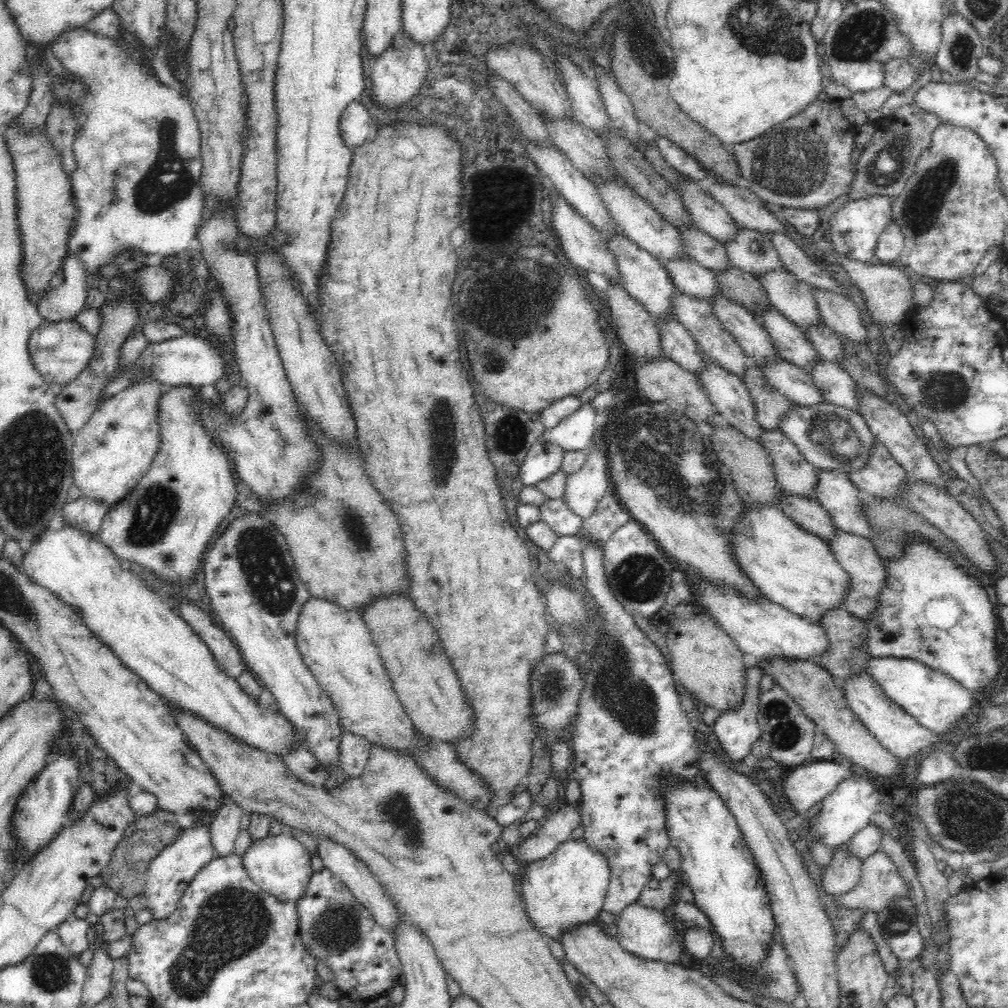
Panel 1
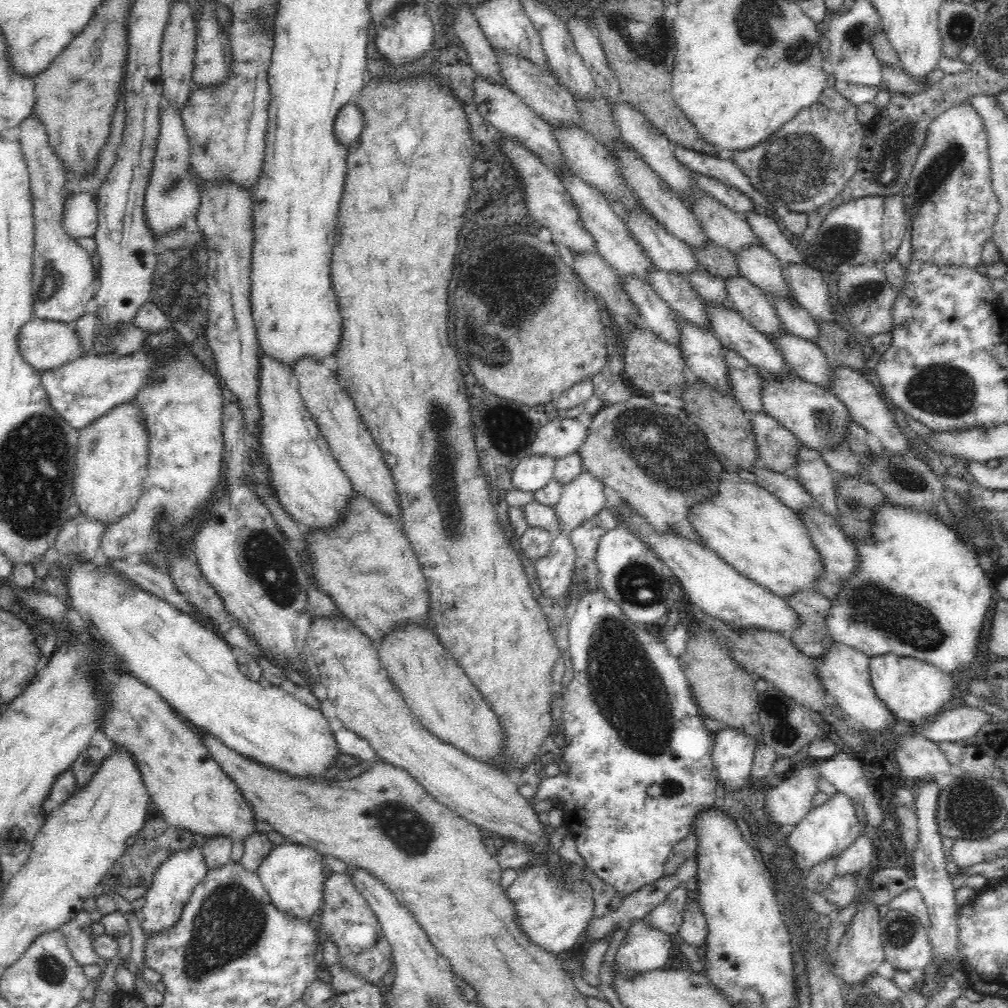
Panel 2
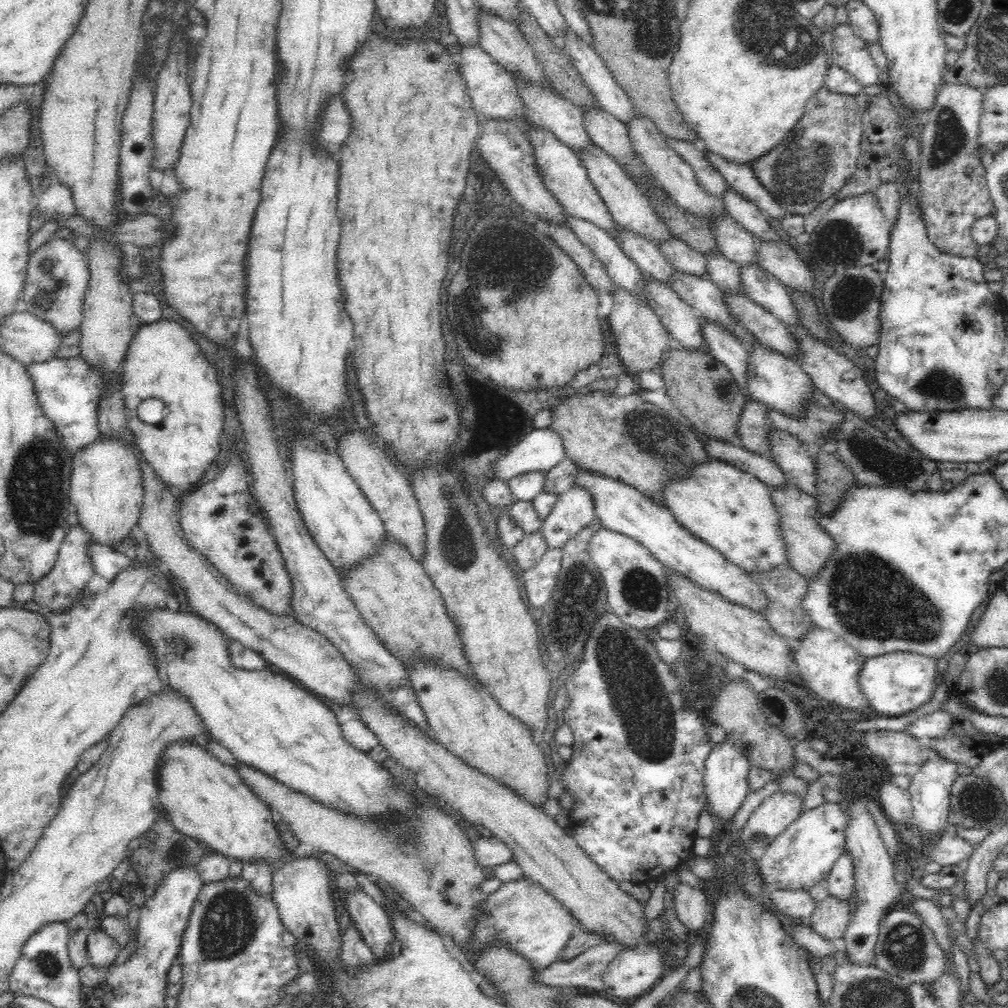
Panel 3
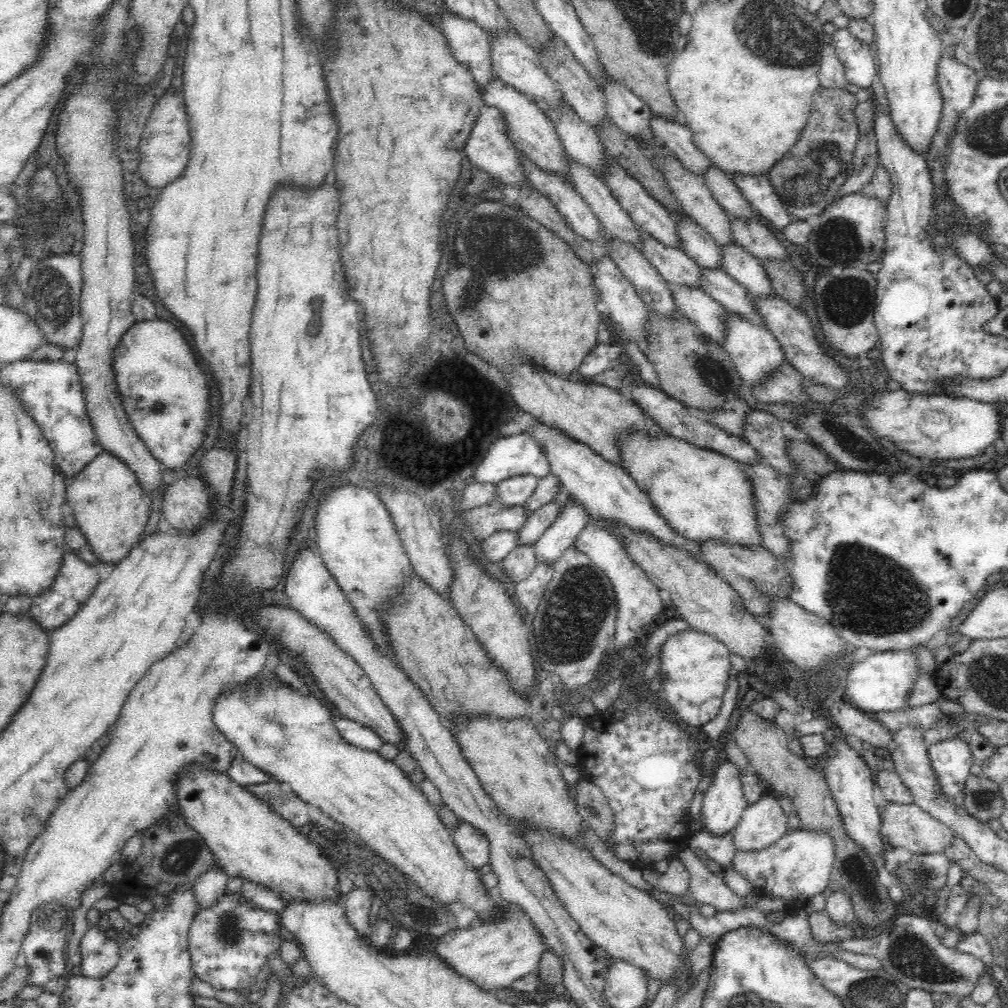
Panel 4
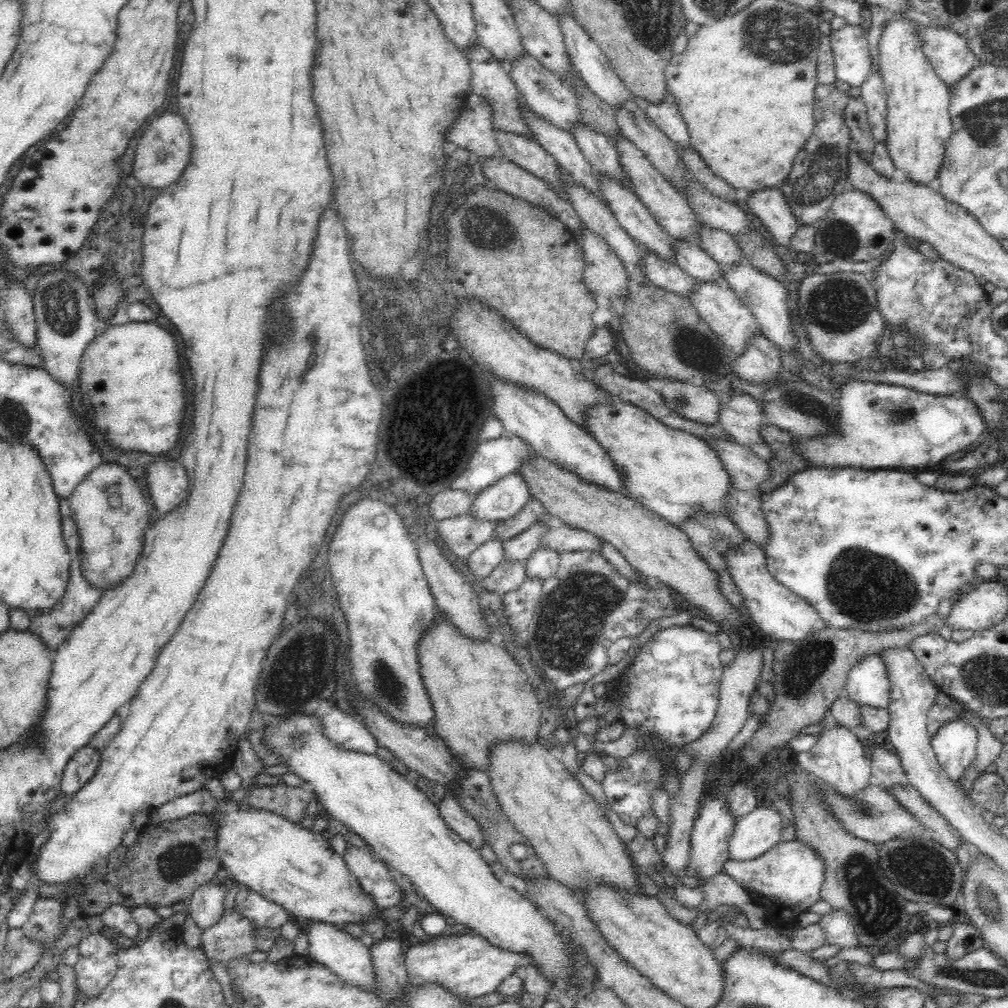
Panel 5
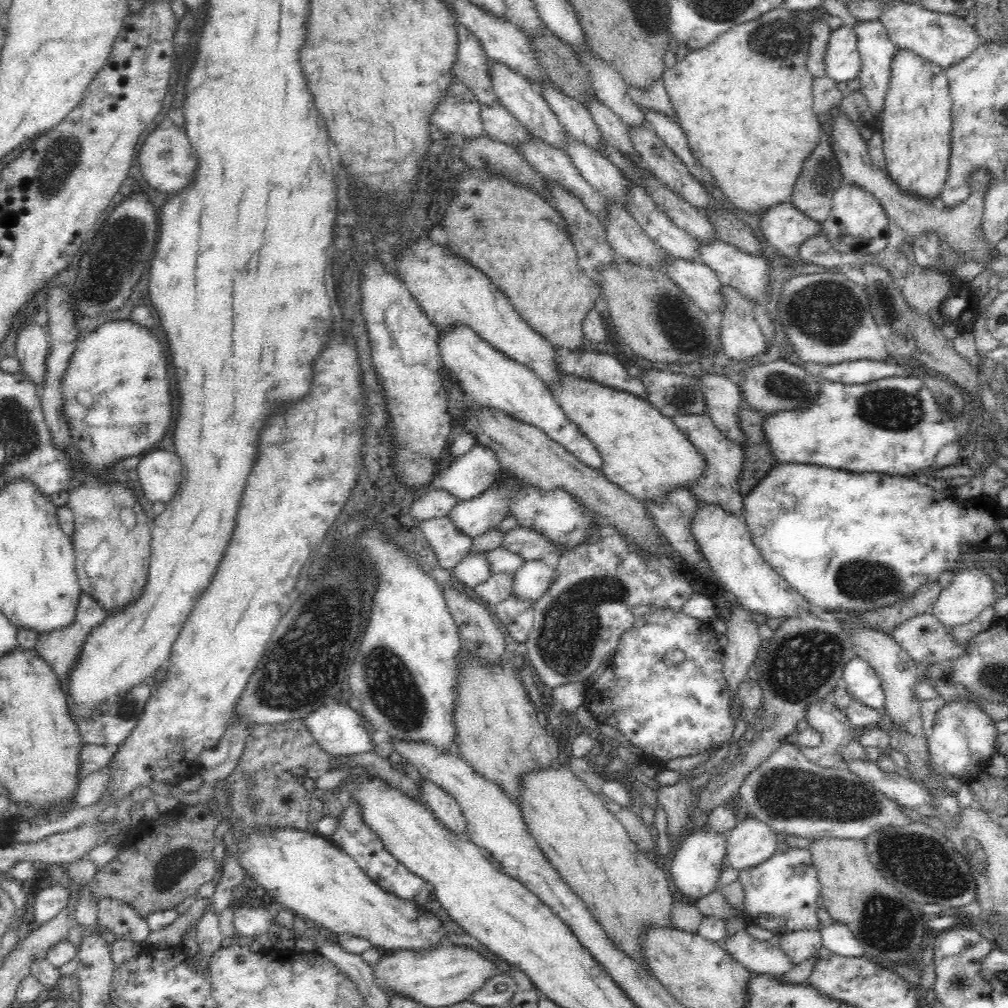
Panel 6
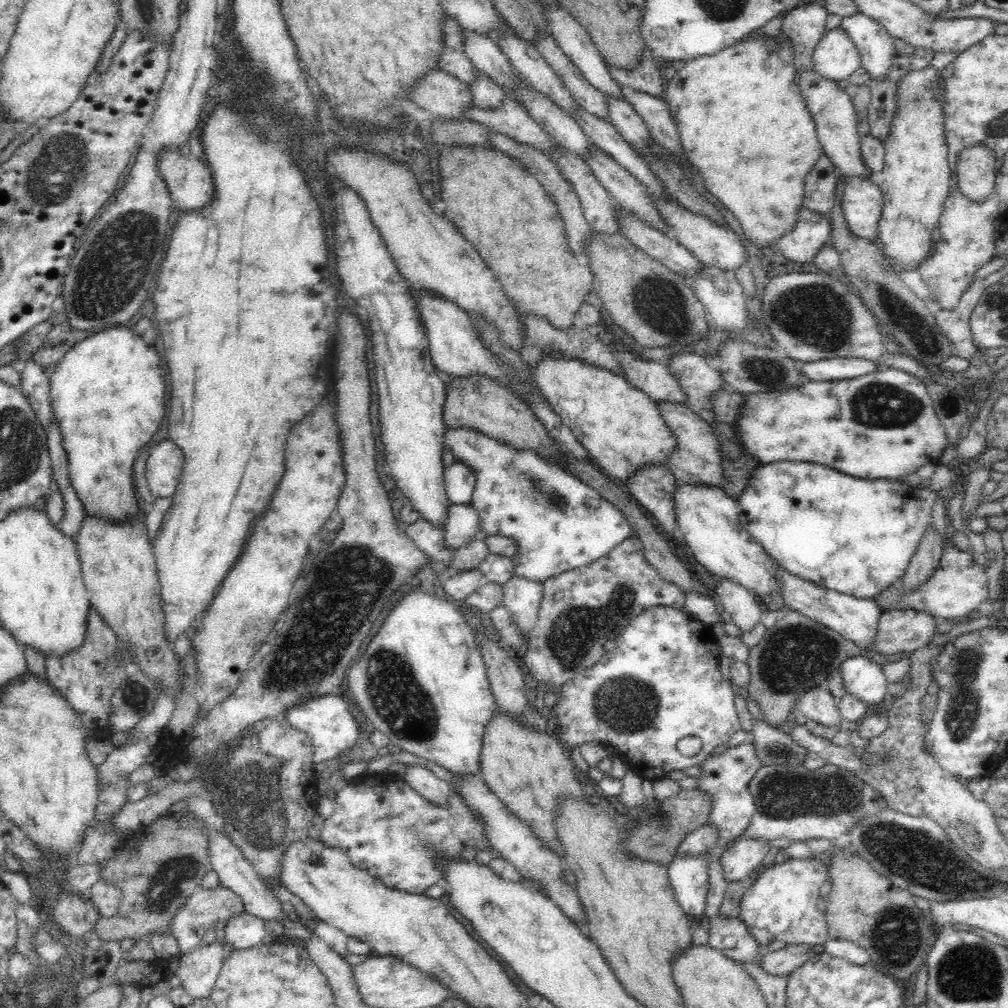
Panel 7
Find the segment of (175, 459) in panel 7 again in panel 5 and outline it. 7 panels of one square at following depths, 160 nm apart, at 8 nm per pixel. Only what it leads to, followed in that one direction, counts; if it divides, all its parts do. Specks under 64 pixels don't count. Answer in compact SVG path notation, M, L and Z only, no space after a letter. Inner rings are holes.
M166 458L152 464L146 478L159 517L176 509L188 492L188 473L181 460Z

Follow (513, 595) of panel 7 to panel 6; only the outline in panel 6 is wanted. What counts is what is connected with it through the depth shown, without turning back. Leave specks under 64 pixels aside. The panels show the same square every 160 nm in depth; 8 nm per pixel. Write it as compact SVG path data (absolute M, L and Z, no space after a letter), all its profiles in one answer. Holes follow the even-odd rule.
M528 560L514 572L515 596L532 604L549 590L553 582L554 571L541 560Z

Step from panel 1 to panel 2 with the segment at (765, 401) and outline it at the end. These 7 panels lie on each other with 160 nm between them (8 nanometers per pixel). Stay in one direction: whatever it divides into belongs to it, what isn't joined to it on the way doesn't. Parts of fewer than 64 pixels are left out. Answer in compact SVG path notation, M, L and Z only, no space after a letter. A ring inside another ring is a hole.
M724 348L723 353L729 368L733 395L739 405L749 417L764 413L762 402L763 378L758 368L749 365L748 361L736 351Z

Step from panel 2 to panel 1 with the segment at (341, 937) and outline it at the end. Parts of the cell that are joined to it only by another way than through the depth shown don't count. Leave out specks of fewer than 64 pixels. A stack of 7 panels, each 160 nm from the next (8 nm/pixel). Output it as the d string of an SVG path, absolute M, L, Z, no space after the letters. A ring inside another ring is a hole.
M322 868L310 874L302 896L294 902L298 913L298 937L304 949L316 959L324 962L333 972L333 982L337 985L342 998L352 1002L365 1002L386 996L401 982L400 961L396 957L394 939L385 928L382 928L370 914L370 911L355 897L355 894L342 882L342 879L332 871Z

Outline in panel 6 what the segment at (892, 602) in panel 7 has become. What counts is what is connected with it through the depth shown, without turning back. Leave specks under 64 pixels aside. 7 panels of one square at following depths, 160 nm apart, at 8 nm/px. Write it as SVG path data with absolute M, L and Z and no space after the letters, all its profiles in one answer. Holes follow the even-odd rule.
M964 568L954 572L954 580L940 592L933 615L946 627L966 624L999 600L995 583L982 568Z

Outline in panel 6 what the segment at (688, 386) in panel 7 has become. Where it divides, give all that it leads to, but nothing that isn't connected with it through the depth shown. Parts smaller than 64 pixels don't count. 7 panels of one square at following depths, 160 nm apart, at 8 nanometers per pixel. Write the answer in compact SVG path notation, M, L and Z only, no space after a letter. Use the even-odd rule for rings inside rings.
M704 374L696 379L701 384L706 412L730 440L745 445L746 435L739 423L739 410L746 406L741 387L737 379L726 375Z

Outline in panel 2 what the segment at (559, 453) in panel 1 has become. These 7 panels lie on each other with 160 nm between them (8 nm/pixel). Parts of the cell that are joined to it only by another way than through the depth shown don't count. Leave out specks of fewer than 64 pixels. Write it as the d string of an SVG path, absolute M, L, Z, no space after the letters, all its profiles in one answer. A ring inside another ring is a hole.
M527 454L512 471L512 484L520 490L535 492L554 477L557 458L549 454Z

